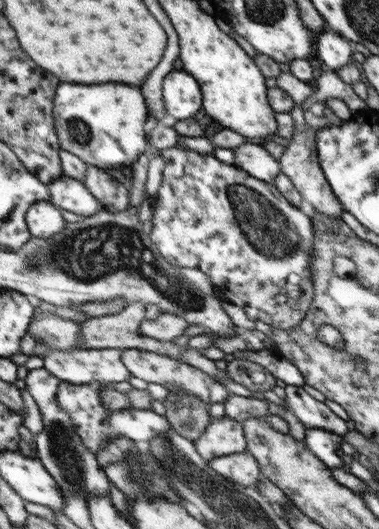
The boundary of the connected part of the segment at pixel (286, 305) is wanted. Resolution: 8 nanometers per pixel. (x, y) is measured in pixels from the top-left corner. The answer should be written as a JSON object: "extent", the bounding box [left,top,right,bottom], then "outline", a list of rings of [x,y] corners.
{"extent":[149,145,315,329],"outline":[[[177,145],[169,147],[160,153],[160,156],[165,162],[163,168],[162,182],[155,196],[149,200],[152,202],[153,217],[151,240],[157,246],[159,253],[167,258],[173,265],[180,267],[189,267],[189,269],[199,269],[201,273],[205,273],[211,281],[211,285],[215,290],[224,292],[227,299],[234,302],[235,305],[245,310],[247,317],[252,320],[263,321],[267,325],[279,327],[283,329],[297,326],[305,319],[308,309],[311,307],[315,290],[313,289],[314,283],[312,280],[312,273],[310,270],[310,258],[315,243],[314,225],[303,210],[295,207],[286,201],[286,197],[281,195],[281,192],[274,186],[273,183],[267,183],[251,177],[246,171],[243,171],[239,166],[228,164],[219,161],[215,156],[201,155],[194,153],[191,150],[185,150]]]}

